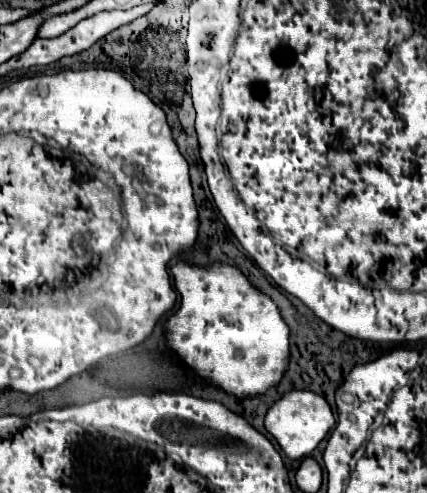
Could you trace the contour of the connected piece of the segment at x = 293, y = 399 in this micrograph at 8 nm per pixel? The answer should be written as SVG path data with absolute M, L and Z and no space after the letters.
M309 390L287 392L281 400L277 400L269 408L269 412L265 416L265 430L277 440L279 448L291 460L301 460L301 458L309 456L319 446L319 442L327 436L327 432L333 428L333 424L335 424L335 418L333 418L333 412L331 412L329 404L325 402L325 398L315 392L309 392Z

